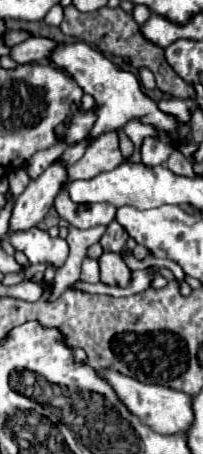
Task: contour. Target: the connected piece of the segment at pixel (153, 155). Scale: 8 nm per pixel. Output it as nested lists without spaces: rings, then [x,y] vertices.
[[[148,136],[142,142],[142,164],[146,164],[146,166],[164,164],[168,160],[170,152],[172,152],[172,148],[166,142],[160,142],[158,138]]]

